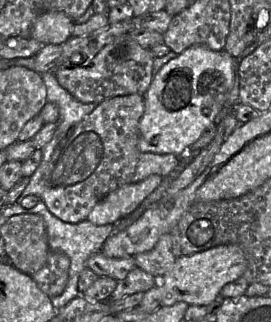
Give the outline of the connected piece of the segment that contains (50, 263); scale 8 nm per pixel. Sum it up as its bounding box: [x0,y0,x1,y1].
[31,251,70,297]

